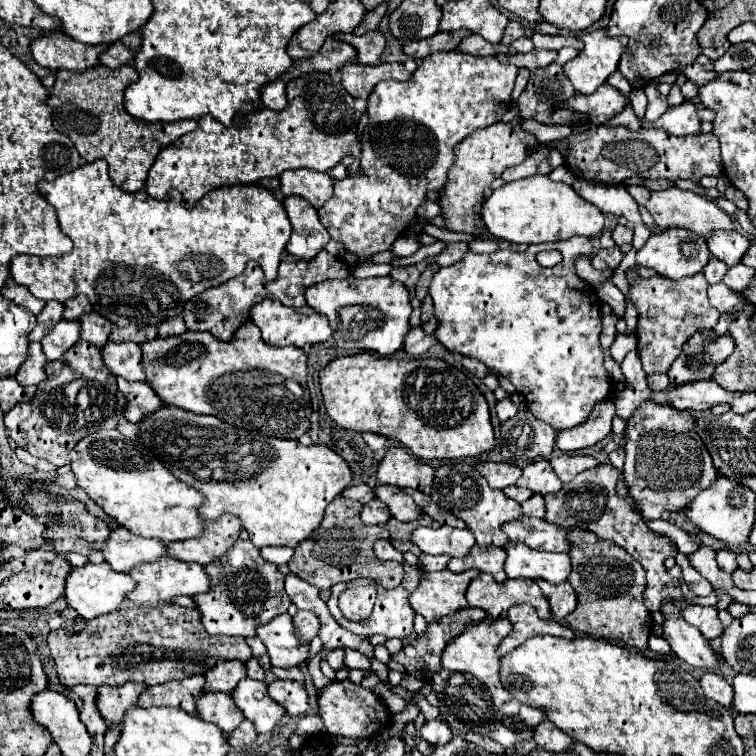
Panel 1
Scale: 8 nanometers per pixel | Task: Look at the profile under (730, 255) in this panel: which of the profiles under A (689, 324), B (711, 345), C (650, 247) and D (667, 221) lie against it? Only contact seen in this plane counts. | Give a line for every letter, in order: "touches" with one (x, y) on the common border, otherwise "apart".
A: apart
B: apart
C: touches (708, 247)
D: touches (720, 230)

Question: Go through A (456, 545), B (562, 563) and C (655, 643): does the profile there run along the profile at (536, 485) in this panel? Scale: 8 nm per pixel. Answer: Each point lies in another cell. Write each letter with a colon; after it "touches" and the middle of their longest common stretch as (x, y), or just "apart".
A: apart
B: apart
C: apart

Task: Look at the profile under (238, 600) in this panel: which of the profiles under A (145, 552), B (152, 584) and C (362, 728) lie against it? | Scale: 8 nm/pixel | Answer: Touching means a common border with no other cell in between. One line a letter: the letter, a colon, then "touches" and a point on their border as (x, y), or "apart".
A: apart
B: touches (210, 583)
C: apart

